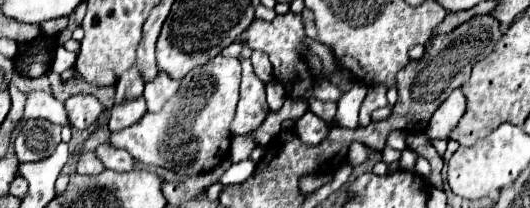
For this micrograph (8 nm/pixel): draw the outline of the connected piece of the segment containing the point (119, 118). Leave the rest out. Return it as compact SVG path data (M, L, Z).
M127 100L123 104L117 104L111 108L111 118L109 118L109 132L119 132L131 124L135 124L143 114L147 112L145 100Z

